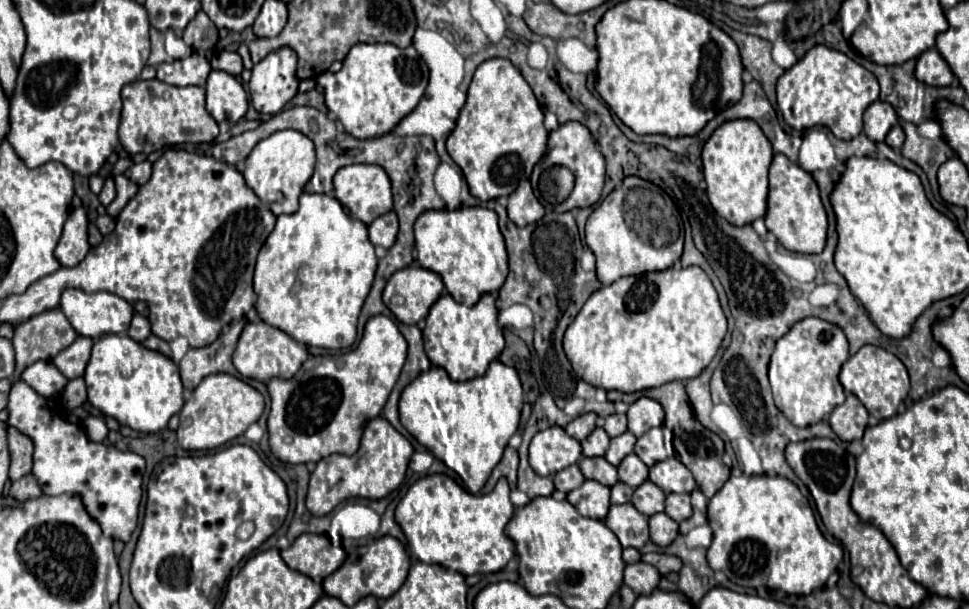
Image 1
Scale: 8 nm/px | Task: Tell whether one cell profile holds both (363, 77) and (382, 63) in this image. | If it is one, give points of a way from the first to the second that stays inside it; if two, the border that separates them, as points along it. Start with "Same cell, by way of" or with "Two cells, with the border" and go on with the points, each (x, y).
Same cell, by way of (372, 65)

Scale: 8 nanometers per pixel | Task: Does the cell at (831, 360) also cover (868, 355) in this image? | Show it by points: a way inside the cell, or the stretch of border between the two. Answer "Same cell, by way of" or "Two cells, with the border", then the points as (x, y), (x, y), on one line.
Two cells, with the border (846, 394), (844, 388), (842, 387), (842, 384), (840, 383), (839, 374), (842, 365), (851, 356)

